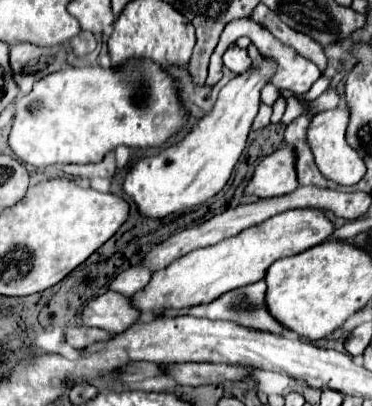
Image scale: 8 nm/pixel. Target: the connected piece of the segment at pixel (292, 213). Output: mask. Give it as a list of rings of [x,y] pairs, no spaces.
[[[289,209],[269,217],[263,223],[247,227],[245,231],[227,237],[215,245],[195,249],[167,269],[155,271],[145,289],[131,295],[131,305],[139,313],[161,317],[167,309],[187,309],[203,303],[211,303],[227,291],[257,283],[265,277],[271,263],[281,257],[297,255],[317,243],[323,243],[333,233],[333,223],[319,209]]]

